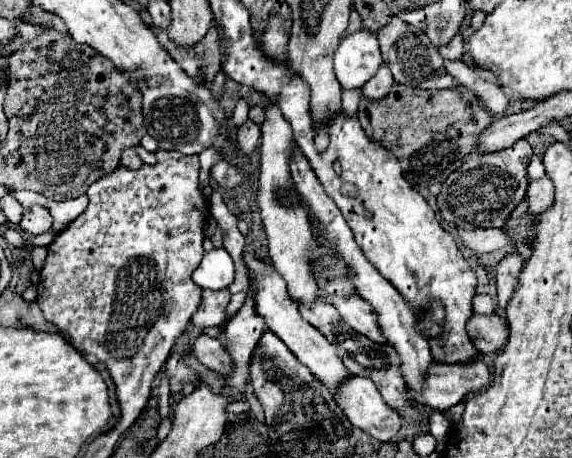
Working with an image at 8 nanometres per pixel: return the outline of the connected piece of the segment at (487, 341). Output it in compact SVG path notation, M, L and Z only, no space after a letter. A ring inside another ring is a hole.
M473 313L471 319L467 321L467 333L469 333L473 345L483 355L499 351L507 343L507 337L509 337L505 319L501 319L497 313L493 313L493 315Z

